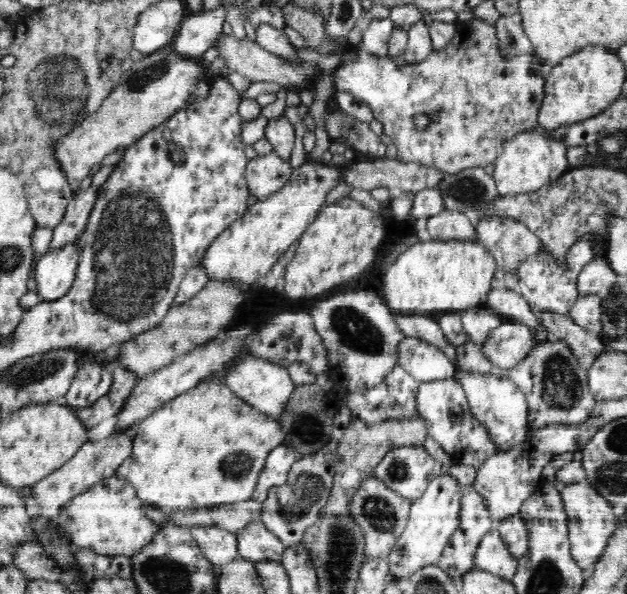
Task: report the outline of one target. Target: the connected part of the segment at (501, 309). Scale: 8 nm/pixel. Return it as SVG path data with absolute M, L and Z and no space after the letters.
M508 288L500 290L492 289L488 292L483 306L492 313L496 313L504 321L522 324L535 331L536 339L534 340L534 346L549 341L544 326L541 327L541 331L536 331L538 323L540 323L538 314L532 312L530 304L528 304L528 301L520 292Z

